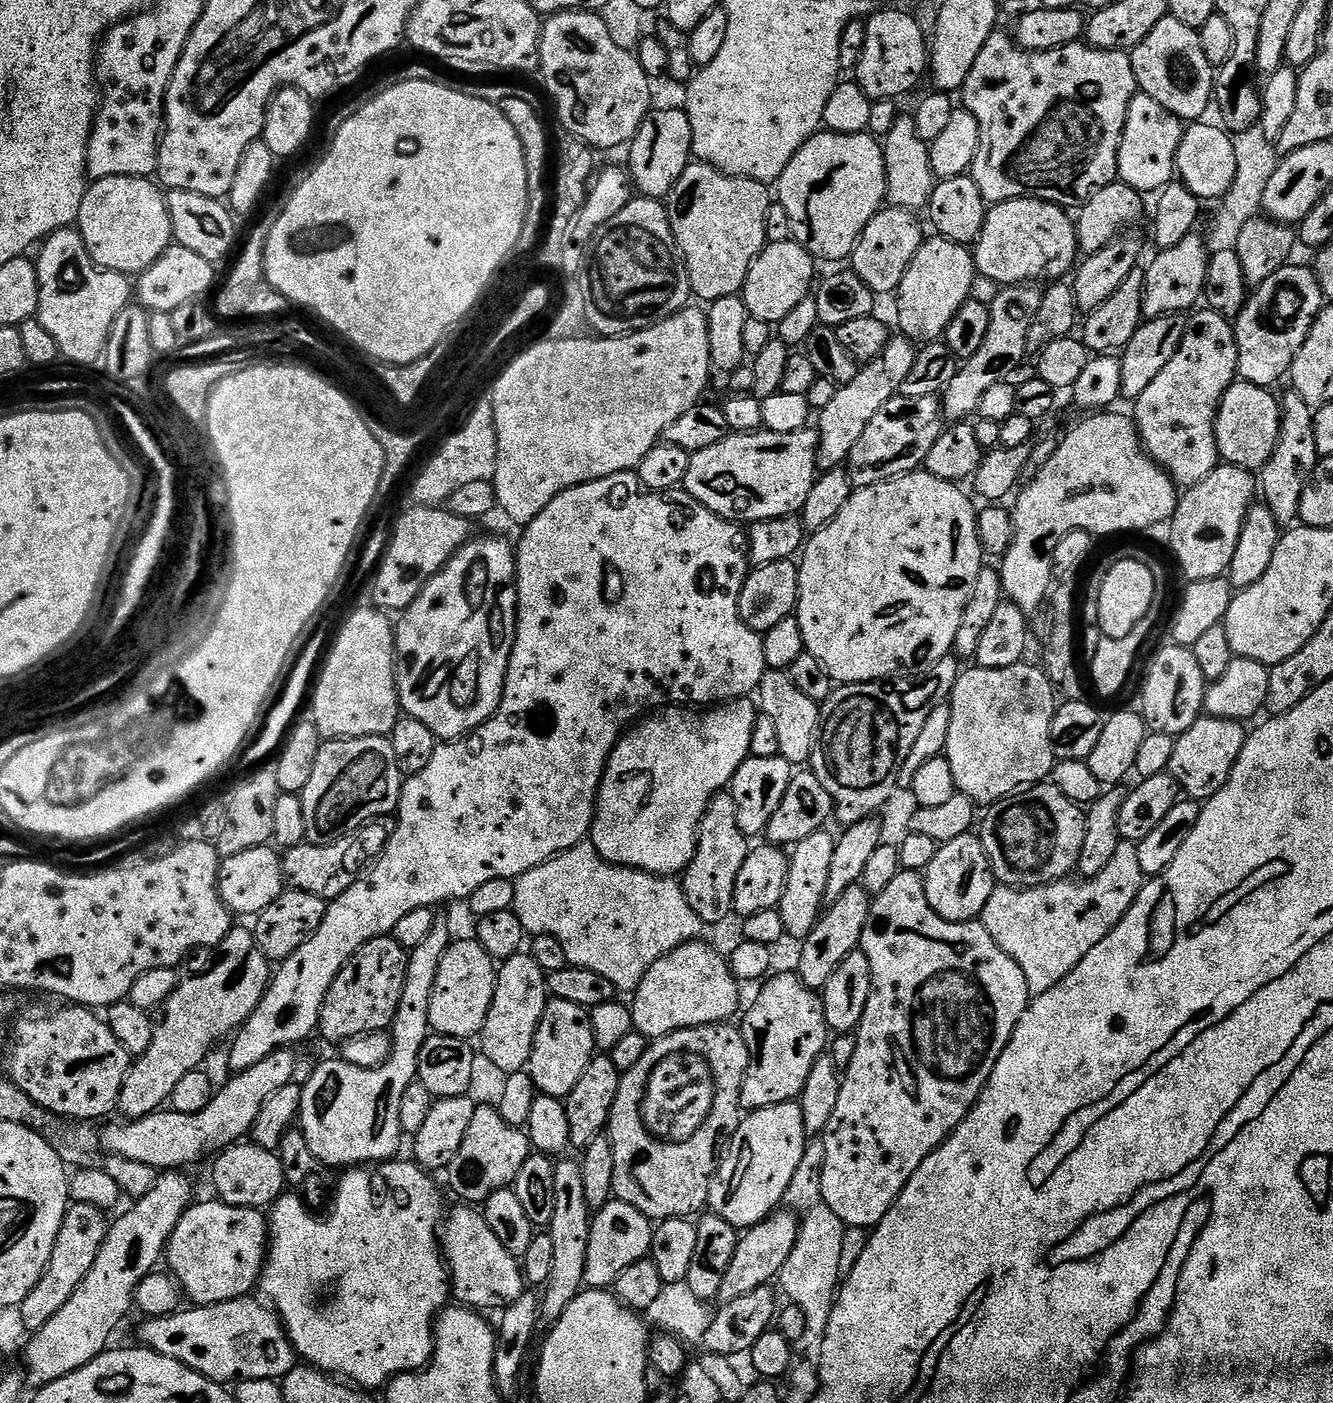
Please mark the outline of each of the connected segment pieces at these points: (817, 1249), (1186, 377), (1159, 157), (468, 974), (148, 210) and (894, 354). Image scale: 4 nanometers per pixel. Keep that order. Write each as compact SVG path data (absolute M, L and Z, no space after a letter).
M823 1202L807 1209L800 1221L799 1236L794 1249L791 1250L778 1277L778 1285L780 1284L786 1296L784 1298L789 1303L798 1306L806 1318L802 1338L794 1344L797 1351L819 1347L825 1340L826 1326L829 1325L832 1306L835 1304L840 1284L838 1265L842 1238L847 1229L841 1219Z
M1211 310L1203 311L1198 313L1193 320L1189 319L1185 323L1184 337L1174 354L1174 358L1170 358L1169 364L1166 365L1166 370L1162 370L1162 374L1158 374L1158 378L1154 378L1154 382L1150 382L1150 390L1146 390L1146 394L1142 394L1134 402L1134 408L1136 408L1136 412L1134 411L1136 429L1140 432L1140 442L1143 444L1145 452L1151 457L1153 463L1159 465L1171 477L1173 483L1184 490L1191 490L1203 483L1204 479L1221 463L1220 451L1216 448L1216 415L1218 414L1220 403L1226 394L1226 390L1231 384L1236 383L1240 370L1238 366L1238 342L1236 341L1236 330L1233 321L1229 317L1217 312Z
M1138 94L1130 102L1130 110L1126 114L1126 126L1122 130L1120 139L1120 149L1118 150L1118 170L1116 175L1119 183L1130 186L1135 192L1141 194L1159 193L1160 189L1165 188L1168 184L1173 183L1176 176L1176 155L1178 146L1184 137L1185 121L1179 120L1166 106L1154 102L1154 98Z
M474 938L460 940L457 944L456 941L449 943L446 954L442 954L442 966L438 966L438 978L434 978L434 994L430 994L429 1029L435 1035L448 1036L465 1042L479 1037L482 1026L486 1022L486 1014L490 1010L490 1002L494 1002L497 971L497 965L492 957L486 954L486 950L482 950L482 946Z
M111 176L89 183L75 227L100 268L125 274L145 272L173 243L168 201L161 185L152 182L143 176Z
M893 335L886 350L882 350L878 358L867 361L853 380L839 385L834 394L834 402L830 402L830 406L819 409L820 449L816 462L821 469L831 470L847 465L850 450L854 450L854 442L862 438L862 433L874 418L874 414L885 408L903 389L906 378L910 375L910 369L916 361L917 351L917 345L907 336Z

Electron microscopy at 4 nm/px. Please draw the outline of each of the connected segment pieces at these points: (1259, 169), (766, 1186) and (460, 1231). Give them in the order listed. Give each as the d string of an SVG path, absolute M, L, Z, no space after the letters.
M1260 125L1237 133L1233 137L1233 146L1236 178L1227 194L1217 203L1218 208L1210 226L1210 236L1208 235L1206 240L1210 254L1236 248L1238 235L1241 234L1243 226L1259 215L1263 207L1267 183L1274 176L1274 170L1280 161L1275 143L1266 138L1266 132Z
M799 1103L779 1104L766 1110L749 1112L743 1117L728 1151L720 1162L720 1169L712 1179L708 1195L707 1211L711 1215L722 1218L731 1228L747 1230L760 1224L784 1204L784 1195L790 1186L790 1178L794 1178L794 1170L798 1170L798 1162L802 1162L802 1154L806 1150L806 1133L802 1122L802 1110Z
M456 1206L443 1217L438 1232L440 1250L450 1277L450 1292L457 1305L469 1310L503 1310L525 1295L522 1264L498 1242L483 1215L472 1206Z

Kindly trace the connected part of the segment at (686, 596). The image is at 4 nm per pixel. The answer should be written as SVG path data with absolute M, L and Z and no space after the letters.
M635 471L620 472L617 476L579 484L558 494L554 502L550 502L550 506L546 506L546 510L542 510L542 514L538 514L538 518L534 518L521 531L524 533L520 536L520 548L518 546L515 549L516 638L513 642L512 657L509 658L508 676L505 678L500 709L482 727L477 728L470 738L437 747L430 762L426 762L426 770L403 781L398 809L400 821L397 822L396 829L391 829L388 845L366 878L361 879L353 888L347 888L337 900L327 905L322 926L318 926L316 933L290 958L284 960L277 967L280 968L277 972L275 969L254 1014L250 1014L250 1018L238 1029L231 1041L233 1044L228 1052L228 1064L233 1073L245 1072L250 1066L258 1066L258 1062L268 1056L291 1049L296 1046L292 1044L300 1044L311 1032L315 1033L320 1026L320 1011L326 994L348 959L366 942L392 933L394 926L398 926L398 922L402 922L402 918L406 918L411 912L420 909L432 910L435 909L435 904L448 904L451 900L471 901L475 892L490 882L515 881L548 860L554 860L572 848L581 847L589 835L592 815L596 813L596 796L600 792L600 780L604 777L608 758L625 735L626 729L635 725L645 714L653 710L667 709L664 708L667 704L697 704L700 707L697 709L700 710L709 706L728 706L733 702L743 701L751 692L753 695L759 689L766 675L764 641L742 623L738 610L738 598L742 594L744 579L750 571L745 533L741 525L714 515L710 509L703 508L700 504L675 504L668 499L672 498L642 490Z

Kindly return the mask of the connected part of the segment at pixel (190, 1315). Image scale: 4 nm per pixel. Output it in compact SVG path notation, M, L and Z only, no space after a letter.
M245 1298L226 1304L192 1306L189 1312L181 1310L157 1320L148 1318L140 1328L139 1343L153 1352L161 1352L166 1358L182 1362L207 1380L280 1382L297 1367L298 1357L292 1343L284 1335L275 1311L260 1304L255 1304L252 1298Z

